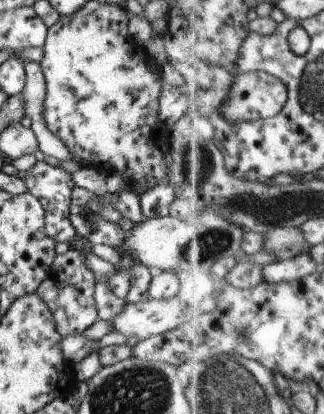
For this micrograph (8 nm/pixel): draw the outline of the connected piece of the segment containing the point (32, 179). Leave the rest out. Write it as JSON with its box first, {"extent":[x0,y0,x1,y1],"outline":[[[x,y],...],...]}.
{"extent":[26,161,77,245],"outline":[[[37,161],[35,165],[26,171],[26,185],[30,192],[42,204],[45,211],[46,235],[55,243],[68,243],[74,245],[77,242],[77,233],[70,221],[70,193],[76,187],[70,173],[54,167],[46,162]]]}

